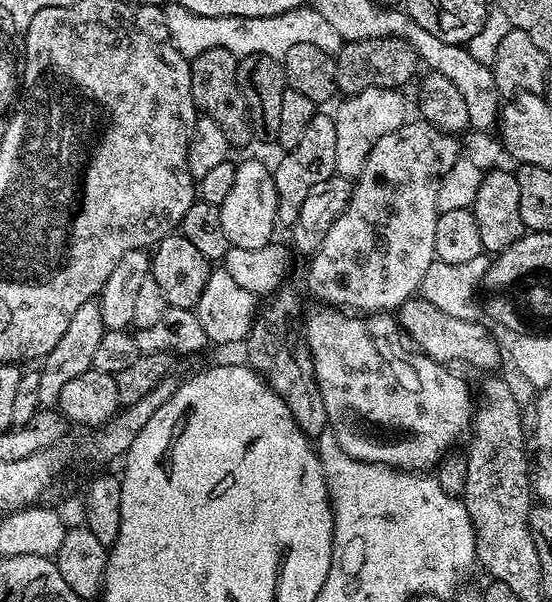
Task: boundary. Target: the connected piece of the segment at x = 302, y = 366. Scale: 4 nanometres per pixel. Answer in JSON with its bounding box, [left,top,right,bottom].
[243,287,328,439]

